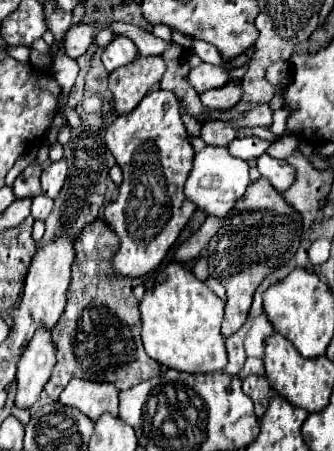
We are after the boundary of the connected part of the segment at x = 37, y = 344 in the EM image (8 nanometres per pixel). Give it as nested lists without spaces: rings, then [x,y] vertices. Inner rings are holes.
[[[45,328],[35,332],[31,344],[23,352],[17,366],[17,408],[31,408],[43,386],[47,384],[55,366],[55,346],[51,344],[51,334]]]

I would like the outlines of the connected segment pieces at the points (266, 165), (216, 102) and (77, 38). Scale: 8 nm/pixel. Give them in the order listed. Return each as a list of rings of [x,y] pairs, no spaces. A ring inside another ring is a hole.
[[[267,154],[257,158],[257,168],[259,168],[261,176],[267,178],[273,184],[273,188],[279,192],[285,192],[295,182],[295,176],[297,176],[297,172],[291,164],[287,164],[285,160],[271,158]]]
[[[229,82],[223,88],[203,92],[201,100],[203,100],[203,106],[207,108],[233,108],[239,102],[241,94],[243,94],[241,86],[237,82]]]
[[[93,24],[73,26],[73,28],[67,32],[67,36],[65,36],[67,56],[71,56],[71,58],[83,56],[93,42],[93,34],[95,34],[95,26],[93,26]]]

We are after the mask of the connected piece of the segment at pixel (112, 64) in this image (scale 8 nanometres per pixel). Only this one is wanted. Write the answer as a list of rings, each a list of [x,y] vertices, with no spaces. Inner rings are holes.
[[[117,36],[109,46],[105,46],[103,56],[101,56],[107,72],[113,72],[121,66],[127,66],[135,58],[137,58],[137,46],[127,36]]]

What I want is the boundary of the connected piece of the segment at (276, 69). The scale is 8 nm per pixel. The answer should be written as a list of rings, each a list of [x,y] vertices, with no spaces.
[[[279,60],[279,62],[275,62],[275,64],[271,64],[267,68],[265,78],[269,80],[269,84],[273,86],[273,90],[277,92],[277,90],[283,90],[283,88],[287,88],[291,84],[291,74],[293,74],[291,62]]]

